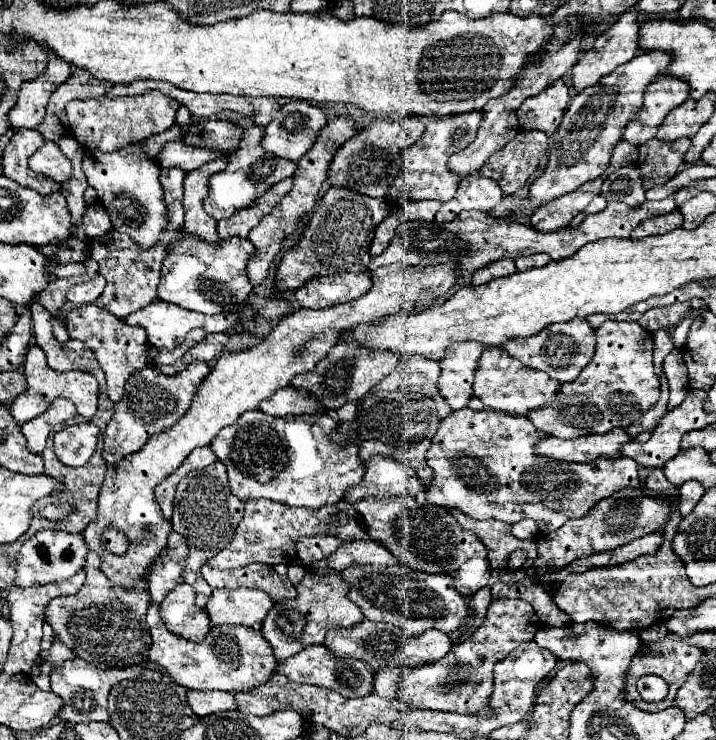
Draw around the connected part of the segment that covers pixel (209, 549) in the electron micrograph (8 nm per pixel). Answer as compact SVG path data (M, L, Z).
M214 461L212 465L204 467L202 471L188 473L176 487L174 497L174 515L172 515L172 527L176 533L180 533L188 543L188 561L184 567L184 583L192 585L196 591L196 605L204 609L212 589L200 575L200 567L206 559L214 557L220 549L224 549L240 519L244 515L244 503L232 495L228 489L228 477L222 461Z

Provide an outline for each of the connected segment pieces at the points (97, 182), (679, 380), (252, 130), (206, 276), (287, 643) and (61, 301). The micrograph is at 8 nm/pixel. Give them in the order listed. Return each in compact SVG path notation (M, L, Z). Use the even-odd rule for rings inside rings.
M128 145L114 153L88 151L84 155L82 169L88 185L96 189L98 199L108 209L114 231L132 237L132 241L142 249L154 247L164 235L164 229L168 229L168 209L162 197L162 185L158 181L158 163L150 161L134 145Z
M674 349L666 359L664 359L664 373L670 383L670 401L668 409L680 405L680 401L686 397L688 391L688 371L682 359L682 351Z
M250 125L244 129L244 137L242 143L238 147L238 151L232 153L228 167L216 175L210 177L210 193L204 199L204 211L214 217L216 221L220 219L228 219L234 211L244 209L248 205L254 203L254 199L258 199L264 191L268 191L274 183L282 181L284 177L292 177L296 171L296 163L288 161L288 159L280 159L274 157L272 153L268 153L260 141L264 135L264 127L258 125Z
M176 231L174 241L168 245L168 253L162 261L162 279L158 285L158 299L178 303L184 309L200 311L206 315L234 311L240 313L252 285L246 279L246 261L254 253L248 239L228 237L228 241L206 243L200 237Z
M306 571L304 579L298 585L296 599L274 603L274 607L270 609L268 617L262 623L262 635L272 645L278 663L300 653L308 645L320 645L330 629L352 627L364 619L358 605L346 599L346 591L348 585L340 581L338 575L322 575Z
M56 279L36 297L36 301L40 301L46 307L46 311L52 313L54 321L58 321L58 317L56 317L58 309L62 309L66 305L68 289L76 283L82 283L82 279Z

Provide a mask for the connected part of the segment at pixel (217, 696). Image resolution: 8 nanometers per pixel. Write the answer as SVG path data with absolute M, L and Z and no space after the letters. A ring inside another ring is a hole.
M188 689L188 703L190 703L192 711L200 717L212 715L216 711L236 709L234 693L226 693L226 691L194 691L194 689Z

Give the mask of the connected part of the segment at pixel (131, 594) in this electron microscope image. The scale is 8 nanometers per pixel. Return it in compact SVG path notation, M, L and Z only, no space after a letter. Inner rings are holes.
M88 551L86 557L86 581L82 589L72 597L56 597L46 607L46 623L52 627L54 635L70 647L78 657L94 663L102 669L124 669L140 665L150 651L150 631L146 627L146 609L150 605L150 595L146 579L134 589L122 589L112 585L108 577L100 571L100 557Z

